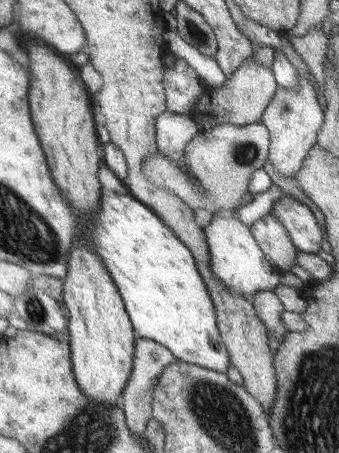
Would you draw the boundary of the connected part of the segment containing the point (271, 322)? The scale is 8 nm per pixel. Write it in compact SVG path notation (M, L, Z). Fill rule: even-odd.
M262 290L254 294L253 306L268 328L268 337L281 342L289 330L287 325L283 323L283 312L285 310L278 296L274 291Z

